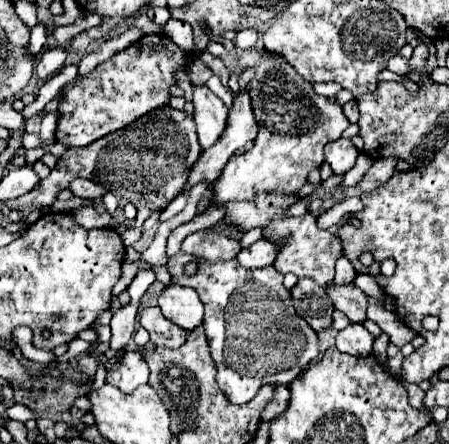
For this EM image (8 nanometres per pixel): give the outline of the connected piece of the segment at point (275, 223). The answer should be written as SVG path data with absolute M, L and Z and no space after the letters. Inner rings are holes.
M240 52L236 54L236 62L242 72L248 68L256 72L248 82L248 92L252 96L258 136L252 148L228 160L222 176L214 184L216 200L210 208L224 206L226 218L232 220L240 232L264 224L264 238L282 244L274 262L278 272L292 272L298 278L312 278L318 286L328 286L334 280L334 264L342 256L340 240L328 230L320 230L312 214L286 218L284 212L292 202L282 200L292 198L292 194L306 184L308 174L322 166L324 146L340 138L350 122L338 100L316 94L312 84L300 78L282 54ZM268 128L278 128L278 134Z

